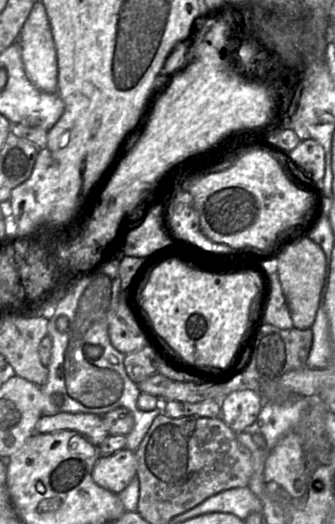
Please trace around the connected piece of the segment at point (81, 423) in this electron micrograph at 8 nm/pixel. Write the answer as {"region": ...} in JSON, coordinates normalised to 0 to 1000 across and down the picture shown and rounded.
{"region":[[[182,786],[152,794],[125,792],[104,815],[107,826],[161,826],[194,821],[236,826],[287,851],[325,832],[304,794],[278,788]]]}

